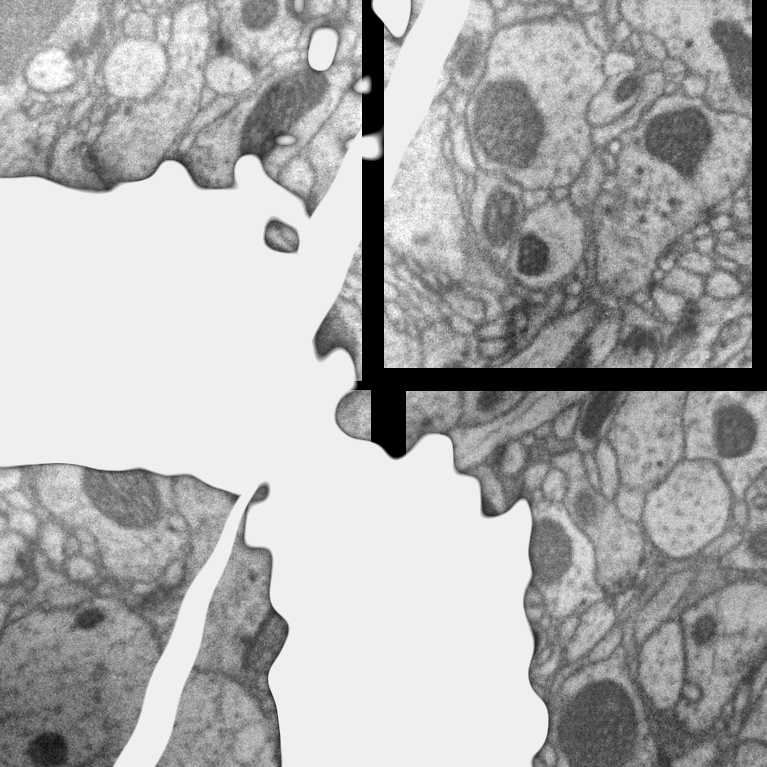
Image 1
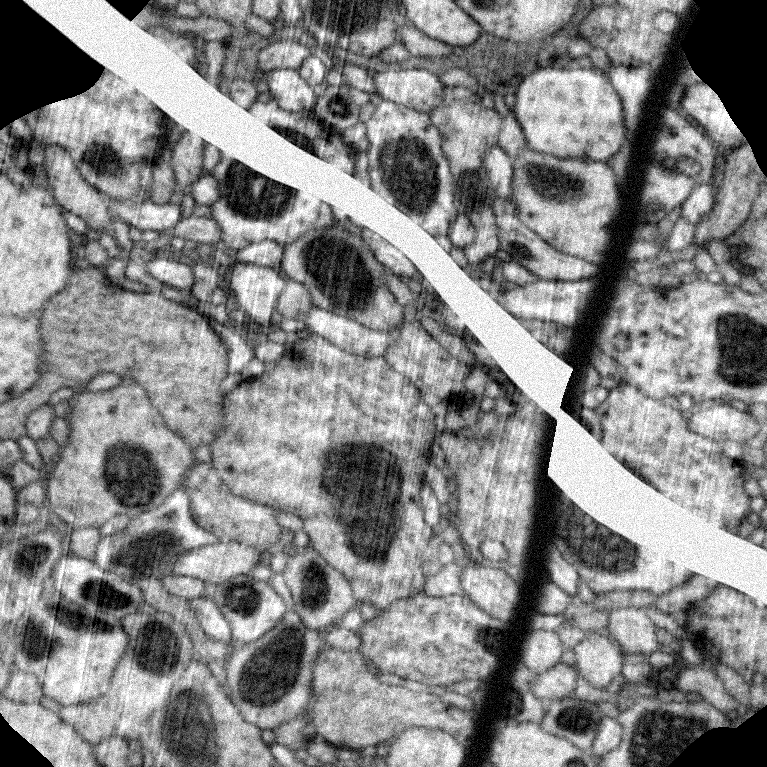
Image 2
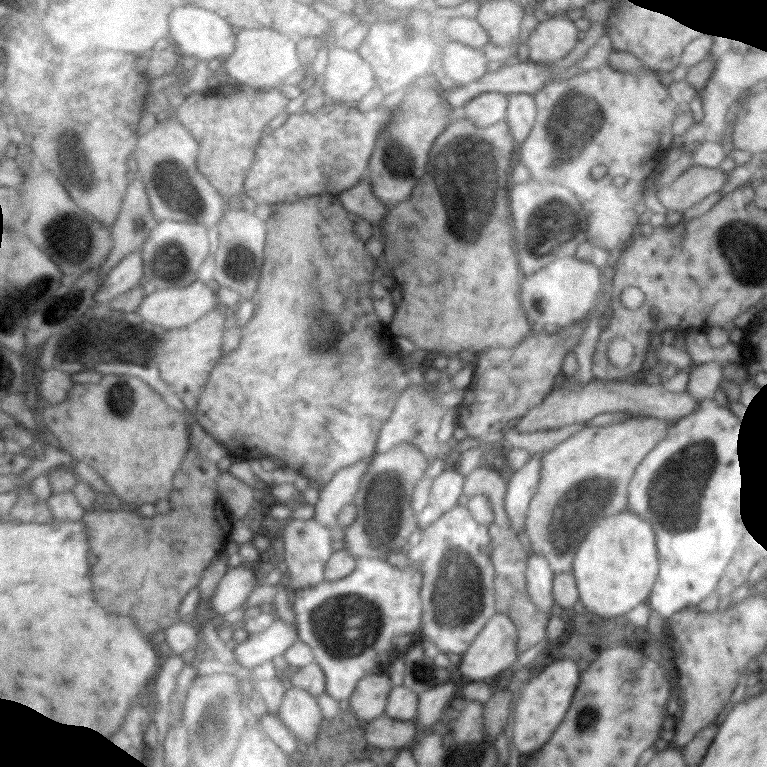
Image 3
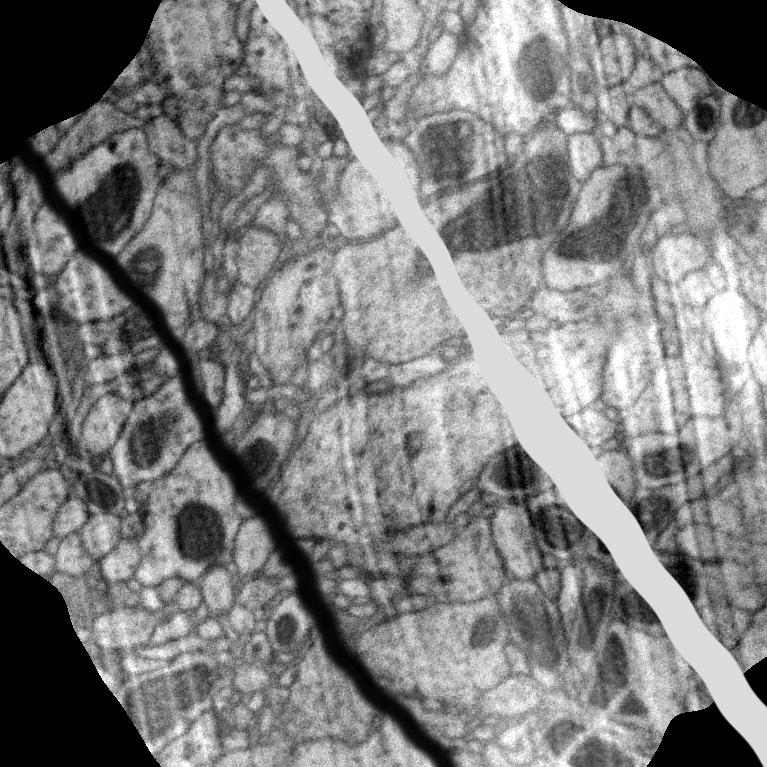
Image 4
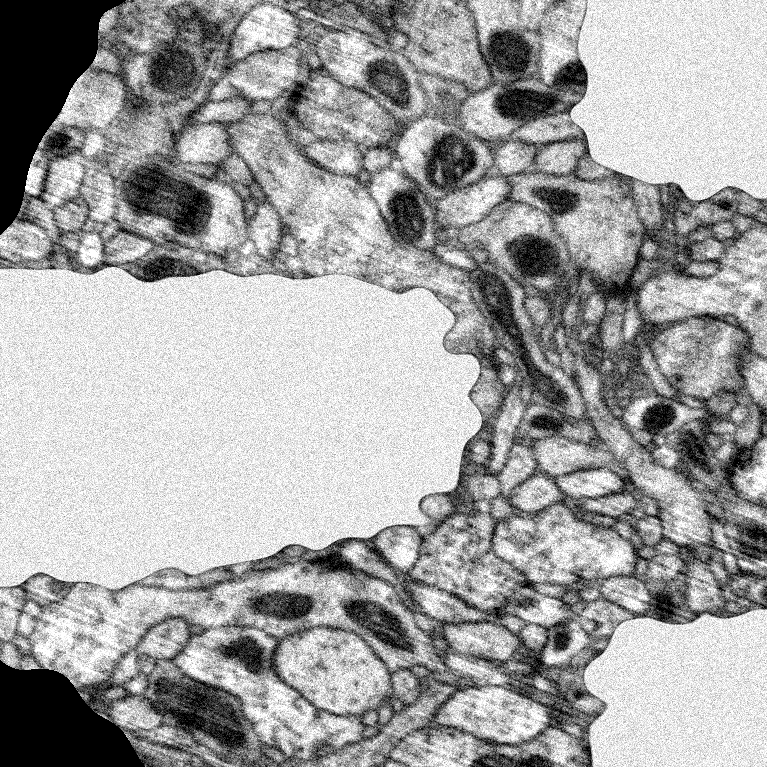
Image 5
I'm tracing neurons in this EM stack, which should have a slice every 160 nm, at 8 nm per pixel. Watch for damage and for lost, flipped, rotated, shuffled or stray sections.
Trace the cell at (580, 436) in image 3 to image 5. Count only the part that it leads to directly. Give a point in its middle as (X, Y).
(79, 640)

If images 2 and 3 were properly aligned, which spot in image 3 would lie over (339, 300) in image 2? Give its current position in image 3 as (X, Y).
(373, 496)

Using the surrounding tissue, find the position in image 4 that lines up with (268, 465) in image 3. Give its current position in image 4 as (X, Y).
(322, 558)

